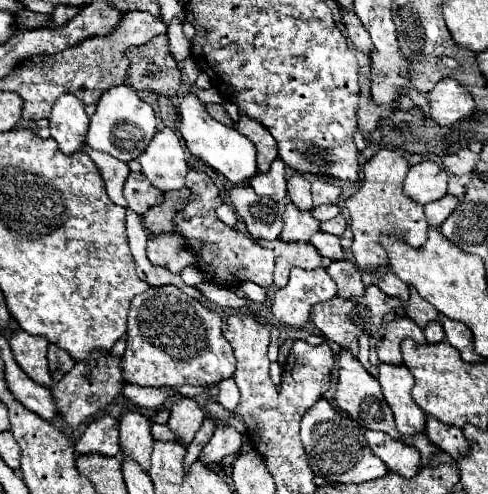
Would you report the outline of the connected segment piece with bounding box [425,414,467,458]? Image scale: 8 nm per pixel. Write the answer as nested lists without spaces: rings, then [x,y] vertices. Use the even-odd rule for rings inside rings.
[[[429,414],[425,416],[425,434],[435,446],[439,446],[443,452],[447,452],[453,458],[457,458],[459,452],[467,452],[467,440],[461,428],[443,424],[435,420],[435,416],[429,416]]]

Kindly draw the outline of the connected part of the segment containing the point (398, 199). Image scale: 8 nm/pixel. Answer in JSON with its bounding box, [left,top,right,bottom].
[345,150,429,270]

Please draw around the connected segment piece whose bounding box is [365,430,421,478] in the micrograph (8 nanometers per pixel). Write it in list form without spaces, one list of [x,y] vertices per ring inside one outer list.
[[[369,430],[365,434],[369,448],[381,456],[381,460],[387,464],[387,468],[391,472],[397,472],[405,478],[415,476],[421,470],[421,462],[419,462],[419,452],[411,446],[405,446],[399,440],[391,440],[387,434],[383,432],[373,432]]]

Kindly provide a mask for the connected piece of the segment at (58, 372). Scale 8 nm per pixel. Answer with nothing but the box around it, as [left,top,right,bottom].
[47,344,75,382]

